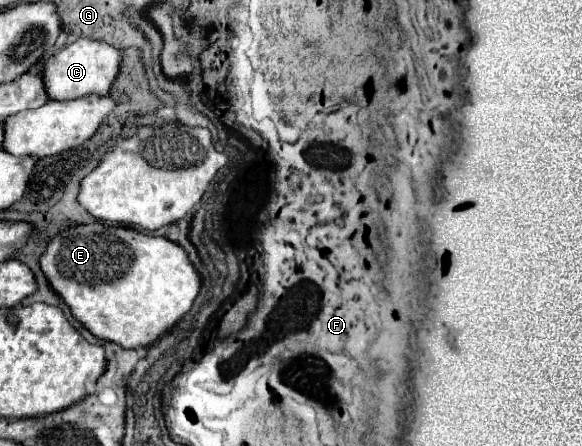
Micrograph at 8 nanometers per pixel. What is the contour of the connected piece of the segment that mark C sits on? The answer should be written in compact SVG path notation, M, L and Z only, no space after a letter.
M78 38L72 44L66 44L50 58L42 60L42 82L46 96L50 100L74 100L82 96L106 96L118 74L122 52L114 46L90 38Z

